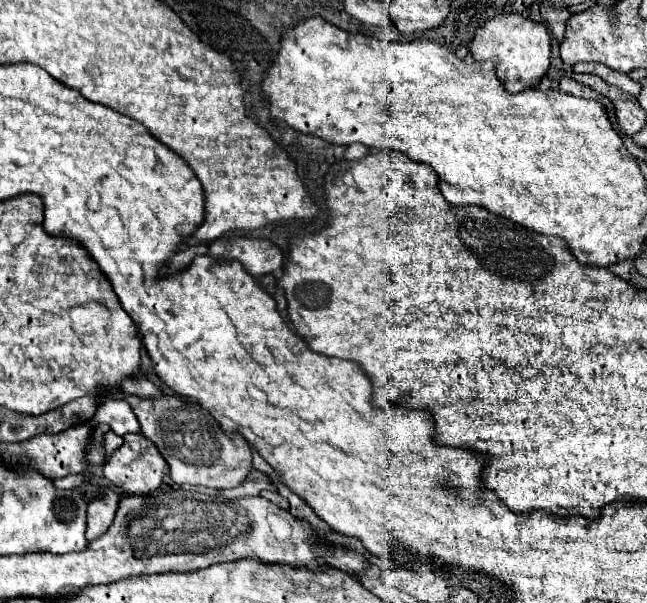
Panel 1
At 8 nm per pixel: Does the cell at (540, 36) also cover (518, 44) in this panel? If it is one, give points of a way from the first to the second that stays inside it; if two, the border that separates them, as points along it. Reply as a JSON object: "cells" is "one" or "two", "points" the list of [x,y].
{"cells":"one","points":[[529,35]]}

